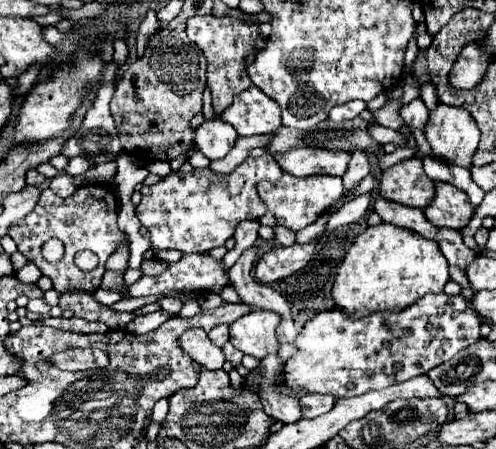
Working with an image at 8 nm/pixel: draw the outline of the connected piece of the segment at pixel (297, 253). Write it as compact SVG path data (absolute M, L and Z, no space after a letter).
M293 244L289 248L271 248L269 252L261 254L259 262L253 270L255 278L263 284L271 284L283 280L301 268L305 268L313 256L315 244Z

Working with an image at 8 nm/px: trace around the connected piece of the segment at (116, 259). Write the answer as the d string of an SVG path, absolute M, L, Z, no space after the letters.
M125 242L109 257L105 265L106 270L124 271L127 268L128 257L129 243Z

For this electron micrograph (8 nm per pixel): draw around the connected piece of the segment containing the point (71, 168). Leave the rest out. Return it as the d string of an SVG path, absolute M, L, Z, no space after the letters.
M77 156L77 158L73 158L71 162L69 162L69 166L67 166L67 174L71 174L71 176L79 176L79 174L83 174L83 172L87 172L91 168L91 162L87 160L87 158L83 158L83 156Z

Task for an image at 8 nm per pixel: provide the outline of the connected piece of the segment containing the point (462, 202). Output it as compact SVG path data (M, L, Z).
M435 182L435 198L425 208L427 220L437 228L463 228L473 212L467 194L447 182Z

